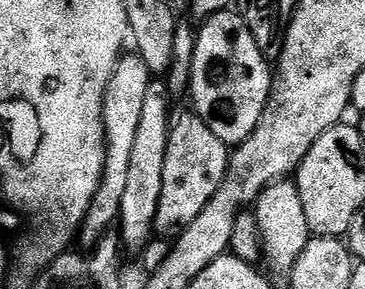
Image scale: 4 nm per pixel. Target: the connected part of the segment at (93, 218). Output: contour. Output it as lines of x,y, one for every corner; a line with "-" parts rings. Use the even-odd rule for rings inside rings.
135,54
121,55
114,66
114,74
104,95
104,173
94,194
91,206
84,216
82,237
88,246
95,245
105,235
108,227
120,219
122,196
130,179
130,154
134,151
134,138
138,138
138,122
142,122
142,106
146,103
146,90
154,82
154,74

